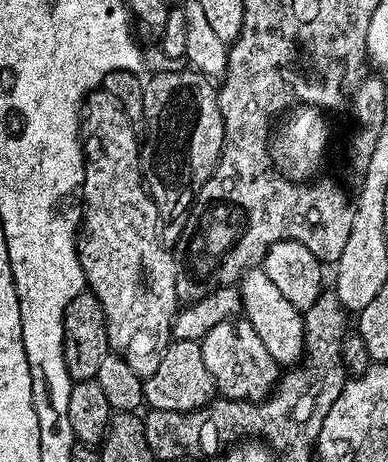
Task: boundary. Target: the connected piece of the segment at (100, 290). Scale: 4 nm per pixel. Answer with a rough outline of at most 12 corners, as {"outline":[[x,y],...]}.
{"outline":[[101,87],[83,100],[86,288],[108,346],[157,371],[181,305],[139,169]]}

